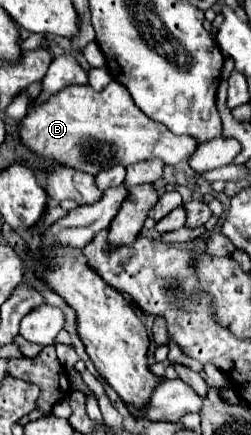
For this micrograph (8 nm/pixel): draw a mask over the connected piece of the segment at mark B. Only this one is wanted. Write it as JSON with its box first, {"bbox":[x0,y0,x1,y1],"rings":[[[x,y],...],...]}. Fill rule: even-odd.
{"bbox":[19,80,199,176],"rings":[[[111,80],[101,92],[95,92],[89,84],[63,88],[47,102],[29,108],[25,120],[19,122],[19,134],[23,144],[39,156],[53,158],[57,164],[67,164],[93,176],[115,164],[129,166],[153,158],[175,166],[191,160],[199,146],[193,136],[177,136],[161,122],[145,116],[117,80]]]}

